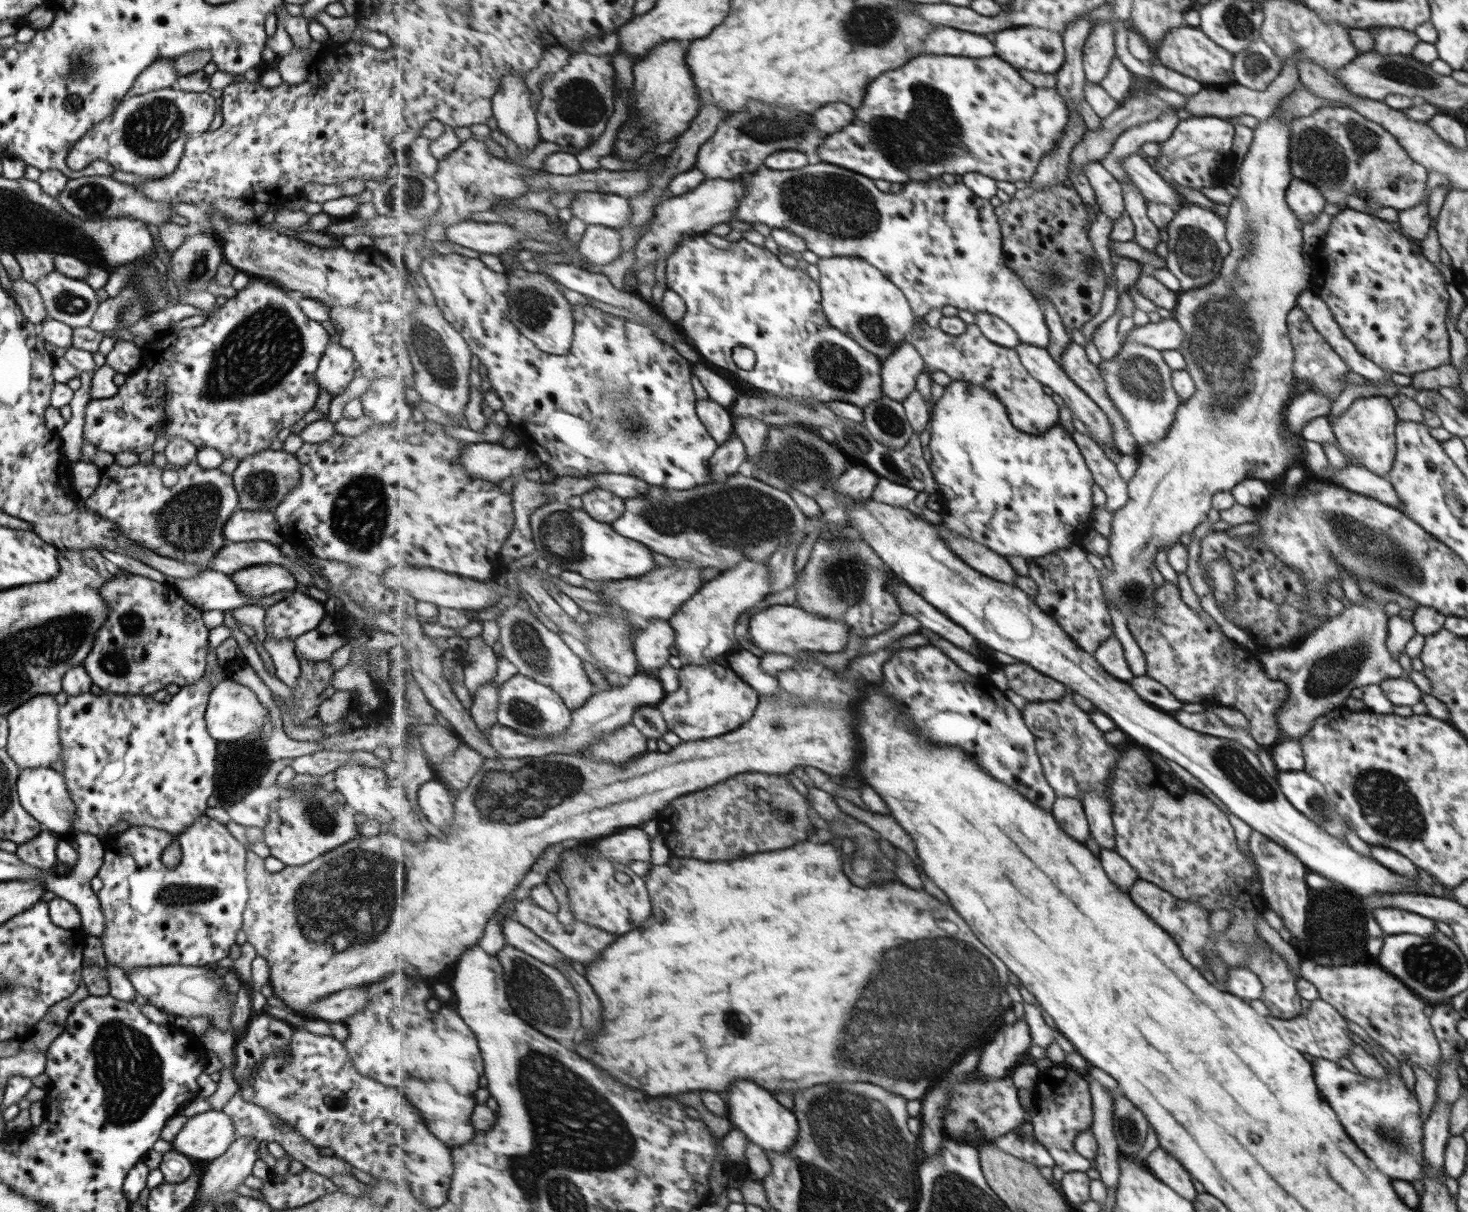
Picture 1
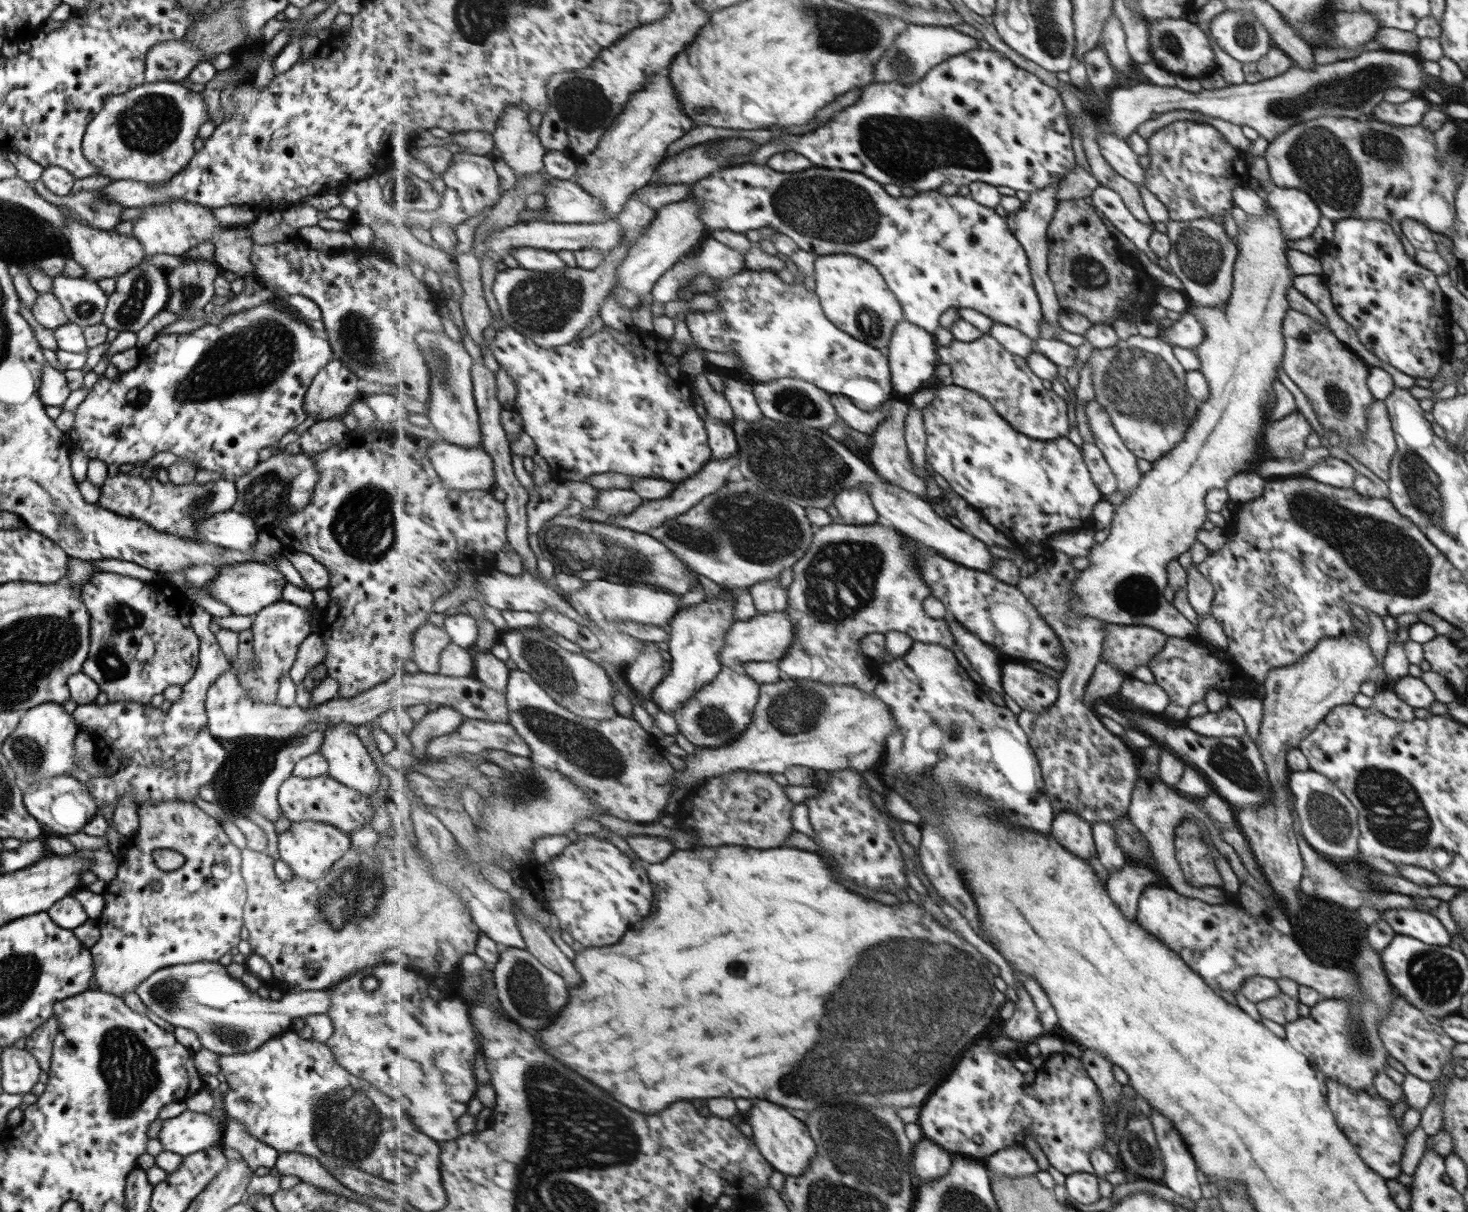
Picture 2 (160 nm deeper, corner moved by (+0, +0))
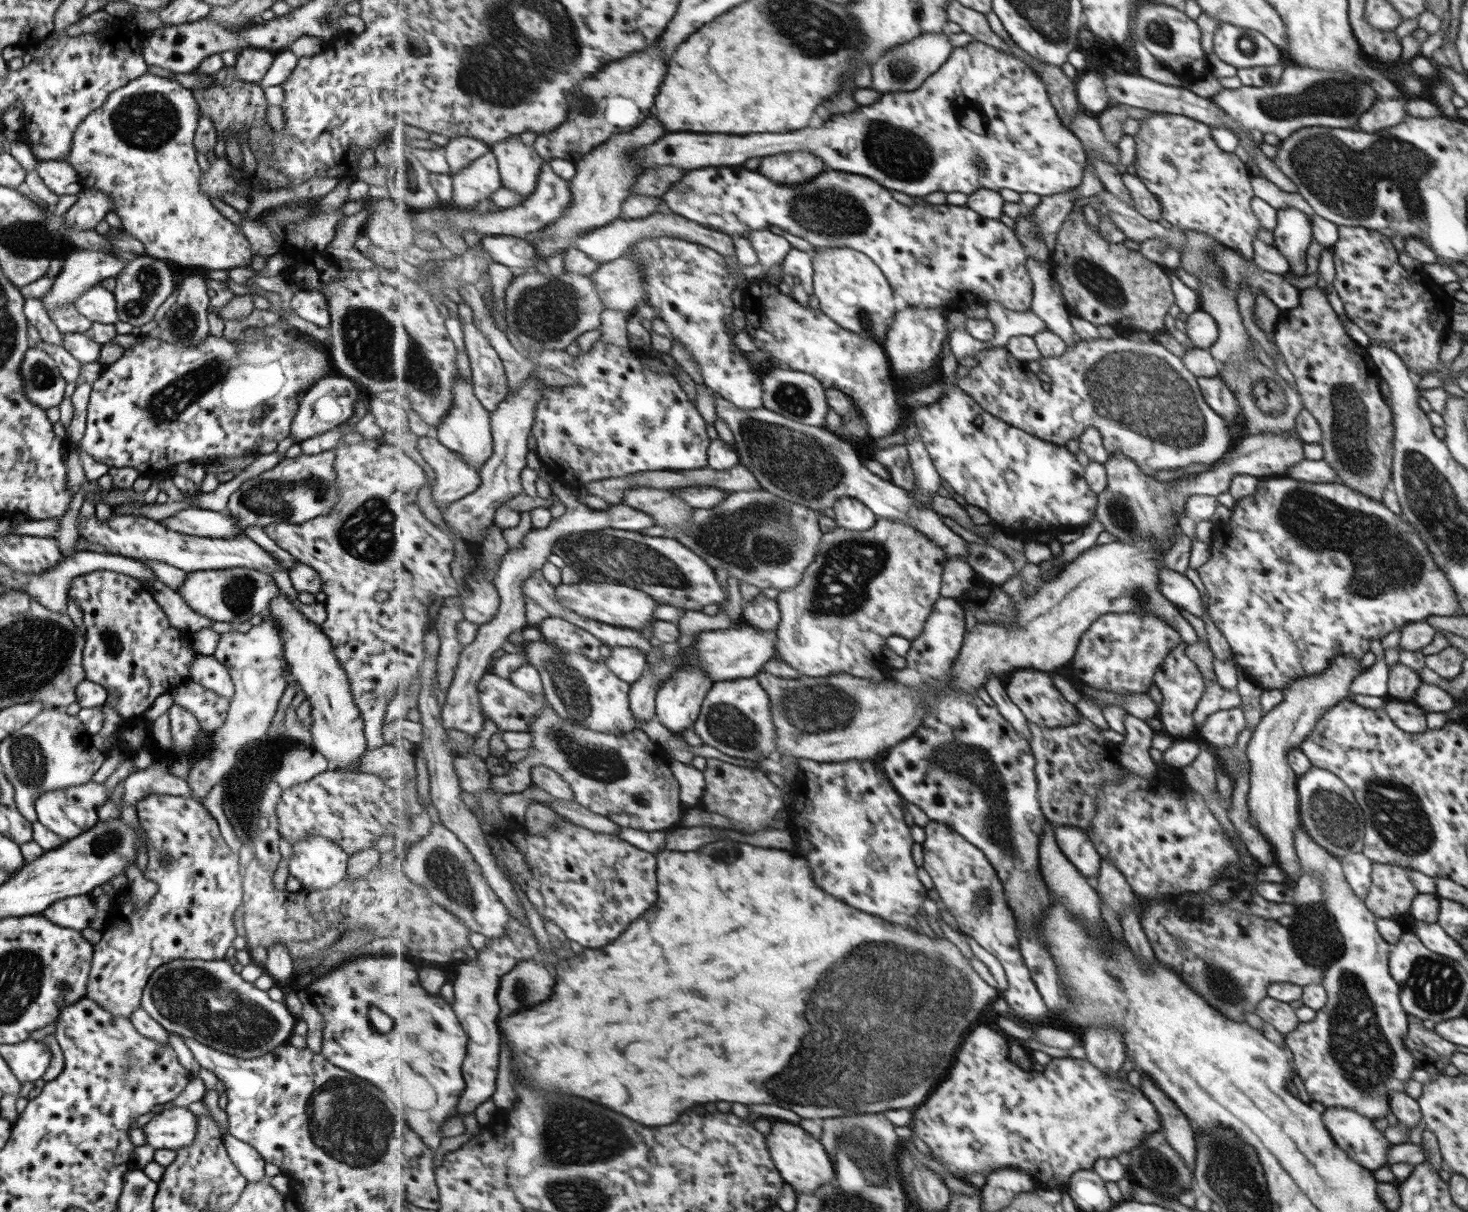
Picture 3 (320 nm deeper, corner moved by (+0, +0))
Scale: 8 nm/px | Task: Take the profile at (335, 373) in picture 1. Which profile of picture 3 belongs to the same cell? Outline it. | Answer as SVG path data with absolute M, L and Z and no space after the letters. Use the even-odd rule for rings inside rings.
M334 370L327 373L311 384L308 391L299 398L297 410L290 422L288 436L291 436L294 444L298 444L301 440L346 423L346 420L354 412L354 402L359 399L361 392L362 390L353 380L341 376Z

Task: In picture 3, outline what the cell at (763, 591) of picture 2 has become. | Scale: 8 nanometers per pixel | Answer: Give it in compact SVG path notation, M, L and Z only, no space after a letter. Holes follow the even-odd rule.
M758 595L743 605L742 622L763 630L778 630L782 612L778 600L768 600Z

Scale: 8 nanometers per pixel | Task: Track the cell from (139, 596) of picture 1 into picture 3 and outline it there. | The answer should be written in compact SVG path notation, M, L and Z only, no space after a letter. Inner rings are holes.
M107 570L81 574L72 578L67 597L81 612L82 624L85 627L81 660L84 678L102 686L107 695L111 693L118 698L116 712L122 719L140 715L154 698L187 682L189 666L197 656L192 647L191 636L171 628L163 609L139 585L138 580Z

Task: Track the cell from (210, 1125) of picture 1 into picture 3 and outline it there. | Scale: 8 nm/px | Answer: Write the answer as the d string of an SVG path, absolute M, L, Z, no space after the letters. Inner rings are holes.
M185 1107L163 1109L143 1126L145 1143L154 1150L179 1150L195 1140L196 1116Z

